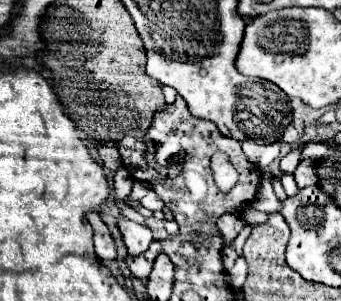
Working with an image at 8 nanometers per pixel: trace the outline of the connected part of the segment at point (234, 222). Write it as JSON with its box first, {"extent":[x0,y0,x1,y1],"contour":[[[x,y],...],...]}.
{"extent":[216,212,244,244],"contour":[[[228,212],[228,214],[222,214],[216,224],[218,224],[218,232],[220,232],[222,238],[224,238],[224,244],[228,244],[230,240],[234,240],[234,238],[238,236],[240,228],[244,226],[244,220],[242,220],[238,214]]]}

